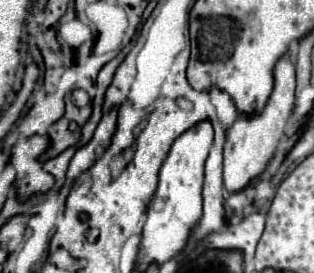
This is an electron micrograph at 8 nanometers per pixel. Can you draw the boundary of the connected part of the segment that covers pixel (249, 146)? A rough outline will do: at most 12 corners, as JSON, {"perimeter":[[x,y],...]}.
{"perimeter":[[286,52],[260,114],[226,132],[224,186],[242,190],[272,160],[294,106]]}

